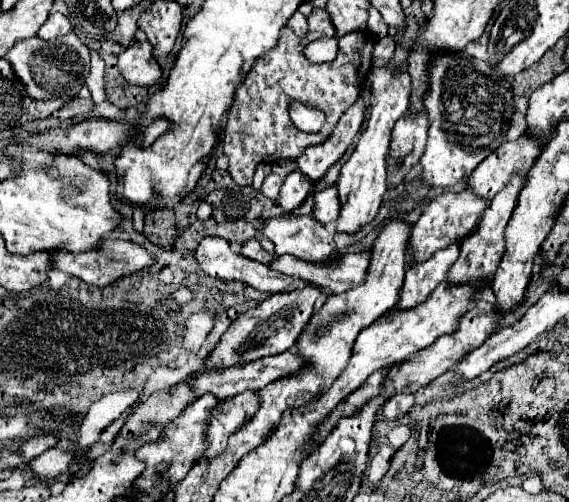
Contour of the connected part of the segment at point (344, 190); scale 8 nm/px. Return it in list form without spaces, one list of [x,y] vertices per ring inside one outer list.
[[[371,69],[369,73],[371,81],[371,115],[367,121],[367,127],[363,129],[357,147],[353,149],[351,157],[341,167],[337,187],[339,187],[339,199],[341,199],[341,215],[337,223],[337,231],[355,233],[359,227],[369,223],[383,201],[383,195],[387,193],[387,155],[391,145],[391,129],[395,121],[407,113],[409,99],[411,99],[411,77],[407,71],[401,69]]]

